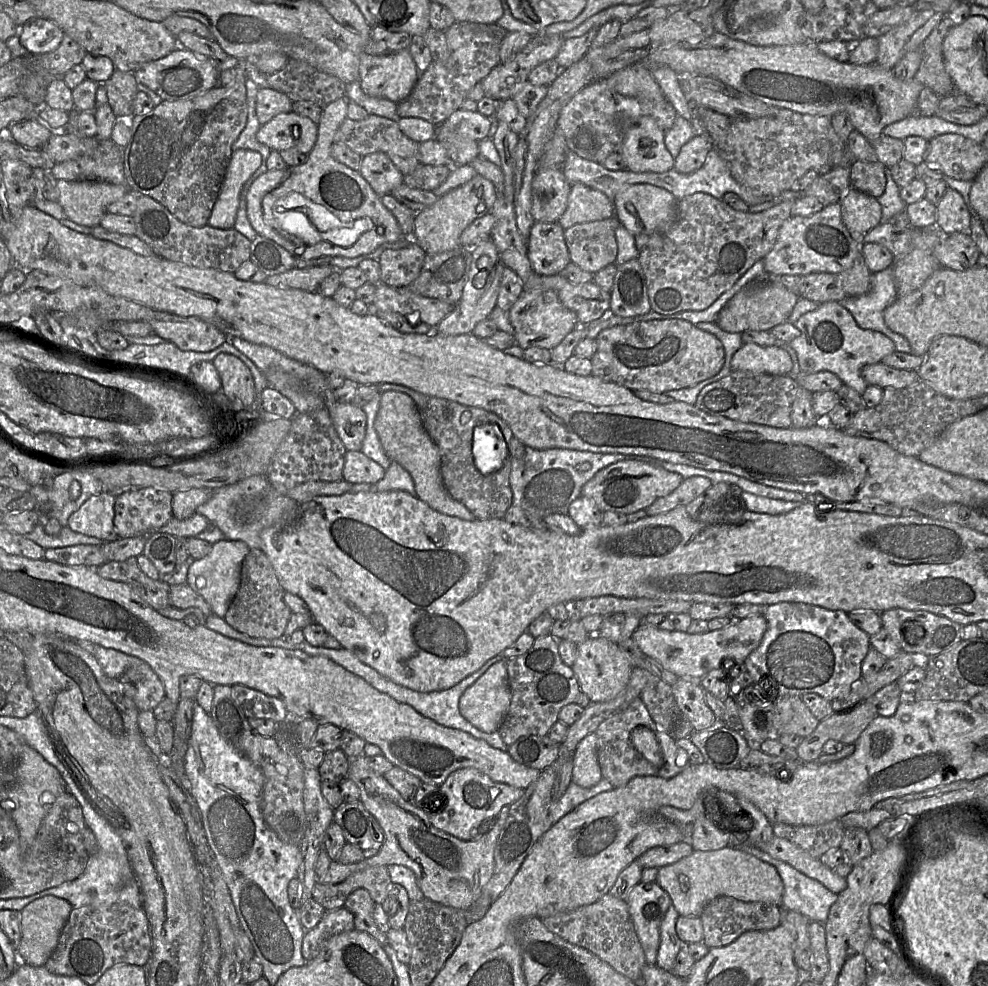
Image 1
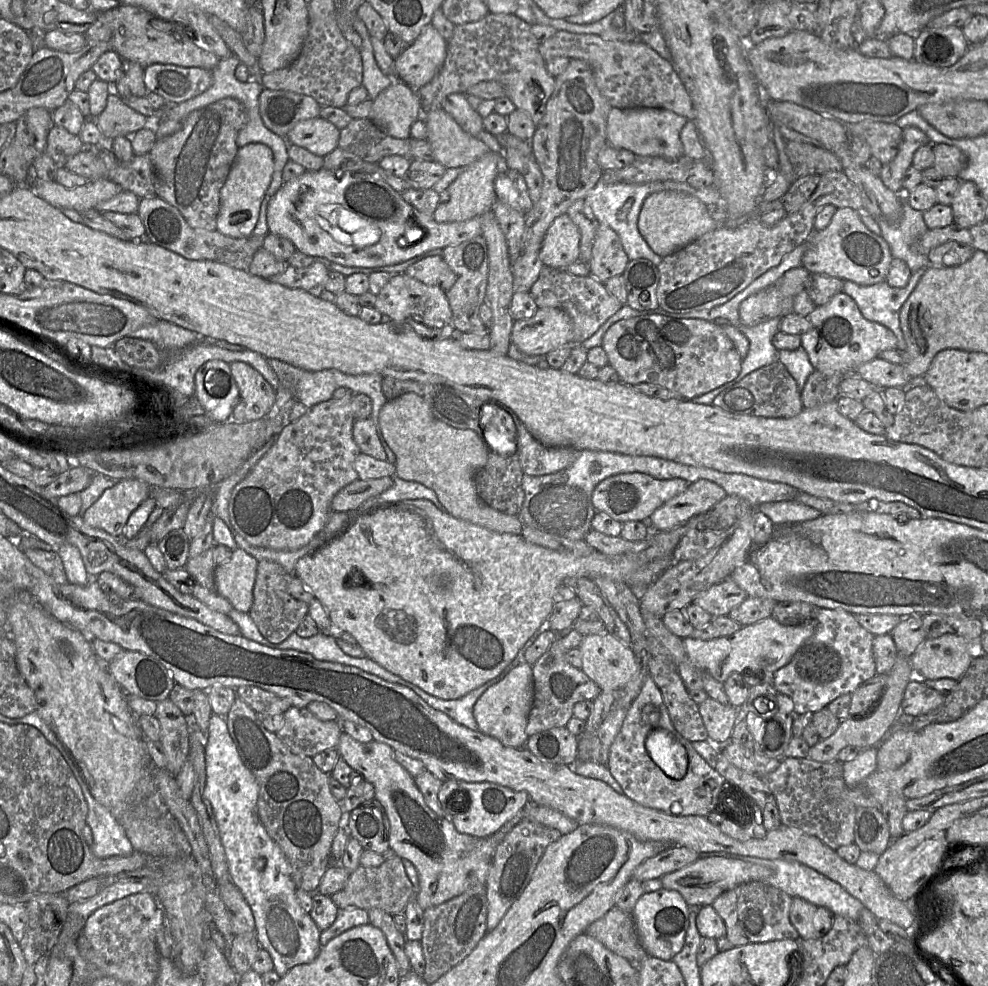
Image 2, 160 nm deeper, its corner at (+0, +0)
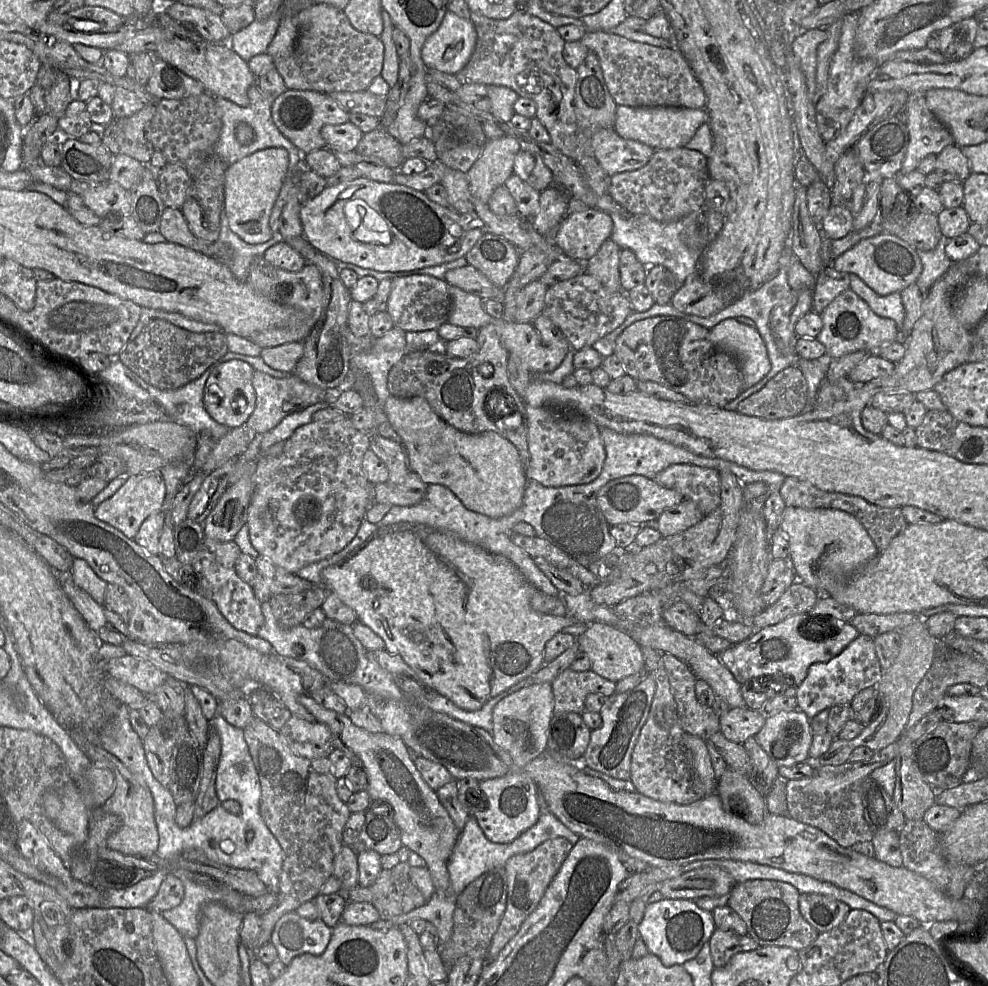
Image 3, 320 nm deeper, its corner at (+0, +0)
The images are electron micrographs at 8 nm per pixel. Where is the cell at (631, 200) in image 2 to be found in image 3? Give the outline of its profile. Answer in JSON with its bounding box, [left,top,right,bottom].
[611,213,704,286]

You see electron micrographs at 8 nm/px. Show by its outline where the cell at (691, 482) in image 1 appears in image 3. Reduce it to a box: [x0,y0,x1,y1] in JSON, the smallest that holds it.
[657,500,703,537]

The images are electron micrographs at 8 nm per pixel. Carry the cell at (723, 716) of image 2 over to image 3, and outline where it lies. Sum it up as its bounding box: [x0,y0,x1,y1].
[719,707,766,744]

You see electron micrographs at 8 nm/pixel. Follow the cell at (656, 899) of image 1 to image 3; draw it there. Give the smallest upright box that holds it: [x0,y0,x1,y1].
[638,899,716,966]

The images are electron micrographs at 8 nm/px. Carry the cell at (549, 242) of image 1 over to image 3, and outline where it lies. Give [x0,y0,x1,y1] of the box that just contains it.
[553,208,613,263]

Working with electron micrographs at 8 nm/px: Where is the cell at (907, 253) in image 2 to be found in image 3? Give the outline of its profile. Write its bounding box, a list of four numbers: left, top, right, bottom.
[916,237,953,295]

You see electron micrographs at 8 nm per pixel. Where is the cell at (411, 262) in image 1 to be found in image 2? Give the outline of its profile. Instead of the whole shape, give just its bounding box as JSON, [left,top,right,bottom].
[405,256,456,291]

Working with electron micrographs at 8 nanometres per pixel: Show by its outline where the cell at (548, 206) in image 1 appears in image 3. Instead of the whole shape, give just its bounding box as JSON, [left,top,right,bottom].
[584,238,623,293]

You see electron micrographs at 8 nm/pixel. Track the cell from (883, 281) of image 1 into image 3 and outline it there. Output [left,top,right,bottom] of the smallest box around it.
[850,274,906,346]

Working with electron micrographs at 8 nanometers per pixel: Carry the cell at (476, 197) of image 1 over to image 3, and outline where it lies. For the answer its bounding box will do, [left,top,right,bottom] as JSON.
[466,134,519,203]

